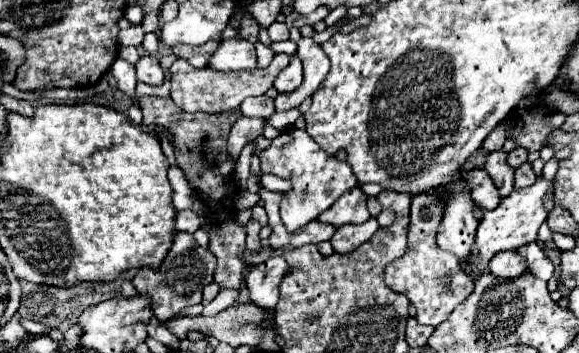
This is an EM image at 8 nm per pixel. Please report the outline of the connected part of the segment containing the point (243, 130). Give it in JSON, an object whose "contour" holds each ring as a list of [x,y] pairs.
{"contour":[[[241,116],[233,124],[231,134],[229,134],[229,152],[231,152],[231,158],[239,158],[243,146],[263,134],[263,126],[265,126],[265,120],[263,118]]]}

